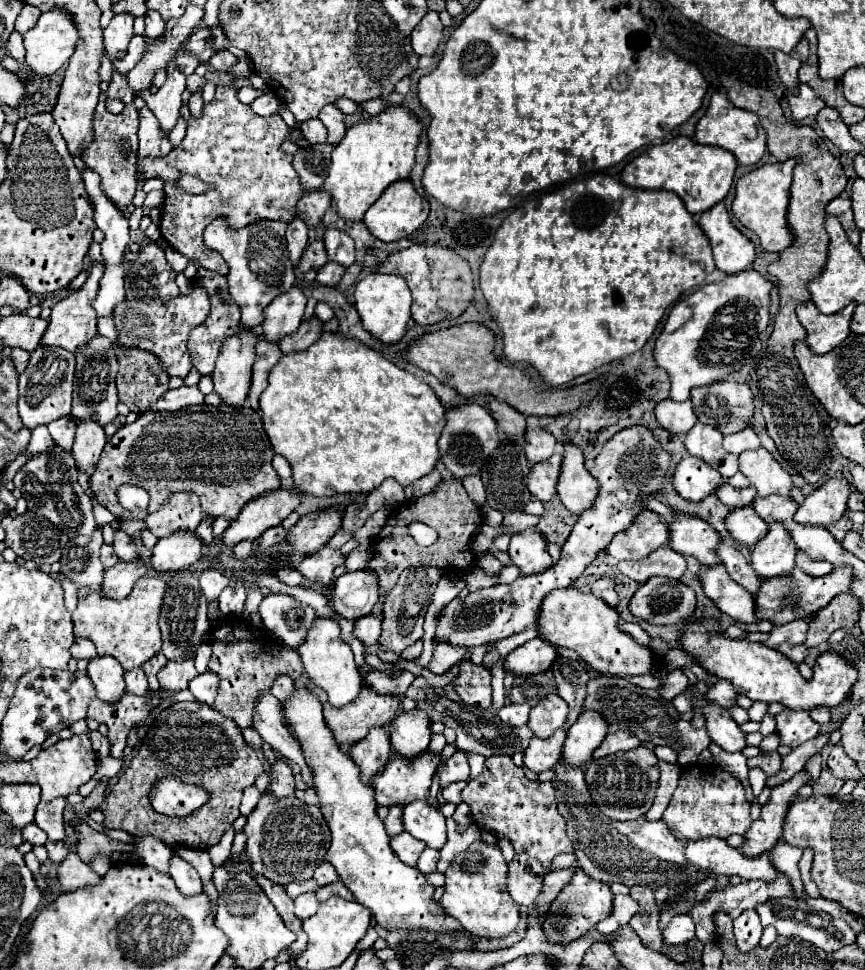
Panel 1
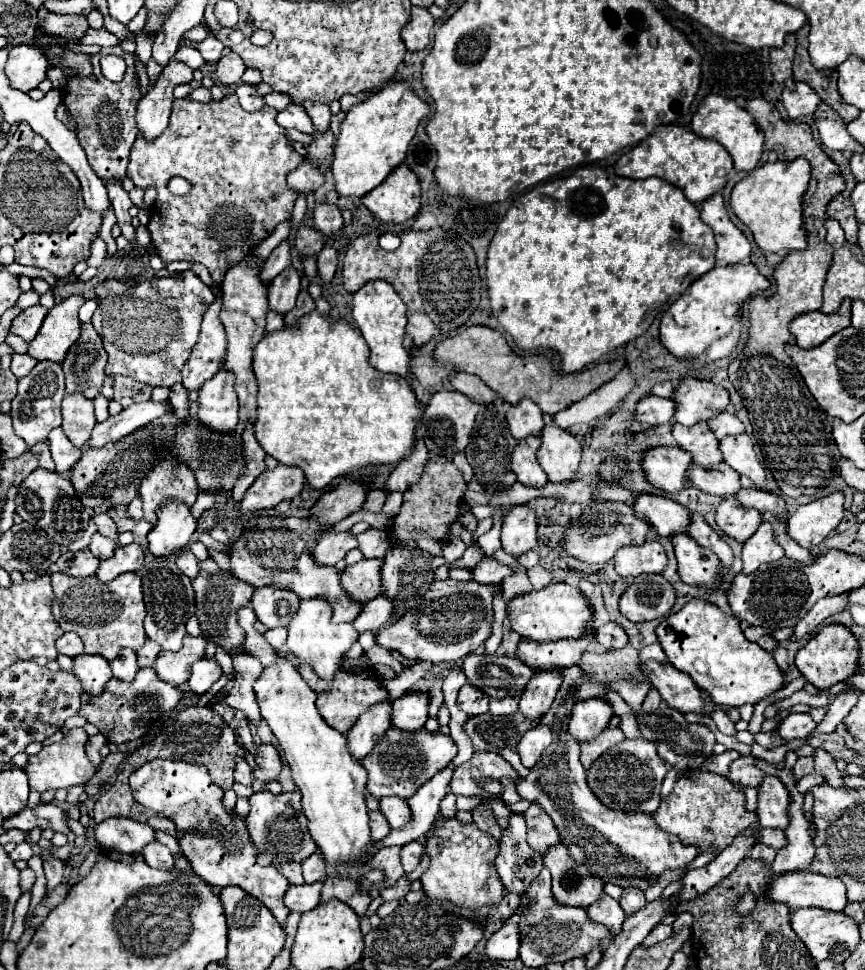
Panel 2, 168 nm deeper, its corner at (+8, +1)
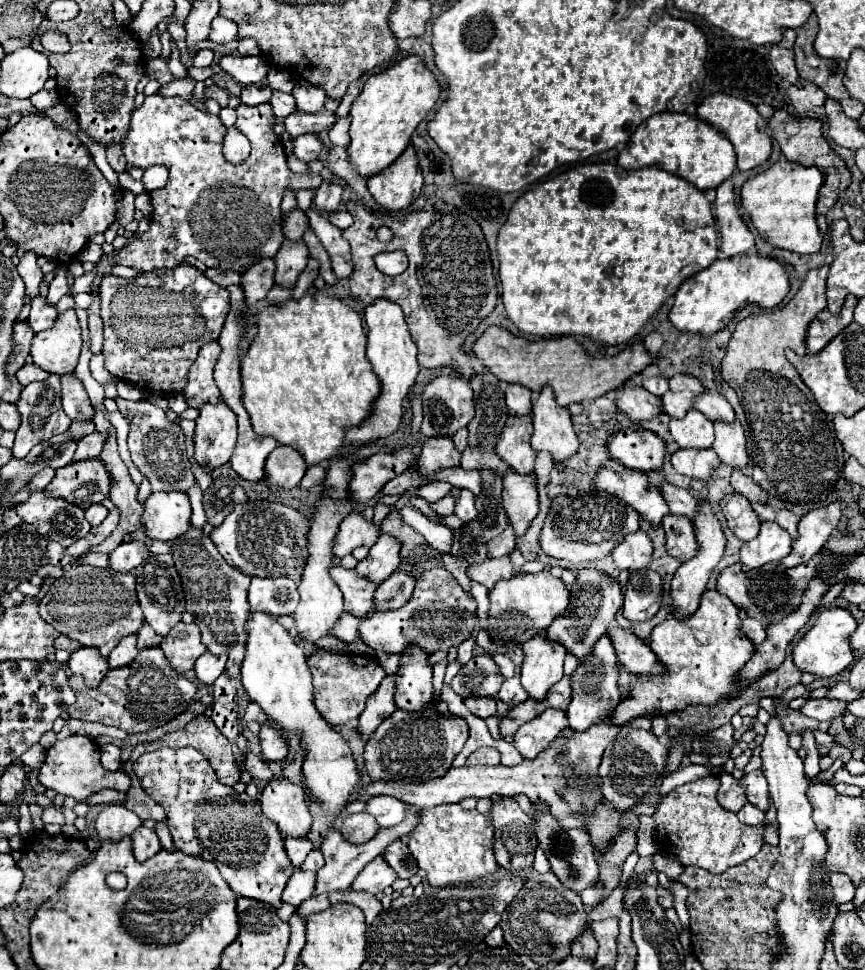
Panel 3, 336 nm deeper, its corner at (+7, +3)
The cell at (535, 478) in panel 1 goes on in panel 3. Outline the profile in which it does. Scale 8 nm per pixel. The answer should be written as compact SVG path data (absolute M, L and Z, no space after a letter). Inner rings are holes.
M509 416L505 428L501 430L501 438L497 438L495 452L501 460L505 460L515 472L531 474L535 464L535 452L529 444L531 438L531 416Z

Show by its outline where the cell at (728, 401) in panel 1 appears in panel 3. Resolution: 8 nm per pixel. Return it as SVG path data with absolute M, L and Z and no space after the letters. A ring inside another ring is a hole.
M675 374L673 378L669 378L669 386L671 388L661 396L661 408L671 418L683 418L693 406L695 396L699 396L705 390L699 380L687 374Z

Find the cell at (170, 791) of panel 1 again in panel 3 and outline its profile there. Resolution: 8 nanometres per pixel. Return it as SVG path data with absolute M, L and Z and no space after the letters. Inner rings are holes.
M159 748L157 752L143 754L141 758L137 758L133 770L141 780L143 790L165 808L167 828L173 836L173 844L177 850L213 862L235 894L267 902L275 908L281 906L283 888L295 868L293 864L289 864L279 828L269 818L265 818L261 806L249 806L257 804L257 798L251 798L247 794L237 794L231 786L221 784L209 760L205 760L205 756L195 748Z

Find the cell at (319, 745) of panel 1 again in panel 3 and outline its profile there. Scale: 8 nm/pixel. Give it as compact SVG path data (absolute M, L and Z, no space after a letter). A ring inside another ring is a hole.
M251 610L251 618L245 626L247 642L245 658L241 662L241 682L249 698L261 706L261 710L277 724L277 728L283 732L301 734L307 752L303 762L307 788L321 802L321 808L327 808L327 812L337 816L345 808L347 798L355 792L359 774L347 742L335 730L331 730L331 726L317 714L317 708L313 708L313 686L307 658L289 636L289 630L273 616L267 616L267 612Z

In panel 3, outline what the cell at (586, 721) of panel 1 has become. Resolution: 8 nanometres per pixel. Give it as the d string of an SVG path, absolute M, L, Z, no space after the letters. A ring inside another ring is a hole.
M601 636L595 648L585 656L577 670L571 674L571 702L567 706L567 720L571 730L575 732L585 732L589 726L599 724L603 718L607 718L617 704L621 702L621 692L617 686L619 680L619 666L617 666L617 656L611 644L609 636Z

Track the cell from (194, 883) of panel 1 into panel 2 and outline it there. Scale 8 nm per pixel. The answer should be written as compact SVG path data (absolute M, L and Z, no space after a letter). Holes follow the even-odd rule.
M152 842L144 848L142 852L144 860L148 862L148 866L156 868L156 870L174 870L174 856L170 854L170 850L160 844L160 842Z

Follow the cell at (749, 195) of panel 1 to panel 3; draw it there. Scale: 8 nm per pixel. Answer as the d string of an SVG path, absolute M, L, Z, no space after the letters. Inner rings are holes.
M785 158L777 160L769 170L749 178L741 188L743 208L749 212L759 234L775 248L791 250L797 254L815 254L821 248L823 236L815 220L817 192L823 184L823 174L811 166L793 164Z

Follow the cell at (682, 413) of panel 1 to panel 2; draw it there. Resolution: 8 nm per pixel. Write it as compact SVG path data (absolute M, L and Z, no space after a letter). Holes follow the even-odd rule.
M654 394L644 396L636 406L636 420L648 426L670 424L676 412L676 402L670 398L658 398Z

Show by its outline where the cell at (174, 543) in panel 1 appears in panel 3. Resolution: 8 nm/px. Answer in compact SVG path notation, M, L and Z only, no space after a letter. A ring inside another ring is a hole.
M153 492L143 502L143 526L149 538L169 542L189 530L191 504L185 492Z

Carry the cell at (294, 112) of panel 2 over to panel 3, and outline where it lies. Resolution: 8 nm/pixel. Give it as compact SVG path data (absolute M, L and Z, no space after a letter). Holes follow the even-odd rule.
M273 90L273 96L271 96L269 104L271 104L271 110L277 118L287 118L289 114L295 112L293 96L285 94L285 92L279 92L279 90Z

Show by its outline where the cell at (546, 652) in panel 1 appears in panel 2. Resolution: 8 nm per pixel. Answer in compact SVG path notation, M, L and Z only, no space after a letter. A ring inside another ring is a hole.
M588 626L584 638L578 640L560 640L560 642L532 642L522 640L516 648L516 658L530 668L536 670L552 670L552 668L566 668L578 664L582 652L592 642L594 630Z

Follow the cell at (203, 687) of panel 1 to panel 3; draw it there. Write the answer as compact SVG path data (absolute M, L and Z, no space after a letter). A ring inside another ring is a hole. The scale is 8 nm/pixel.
M205 652L197 658L195 662L195 674L199 678L199 682L203 684L213 684L223 672L225 672L225 654L215 656L211 652Z

